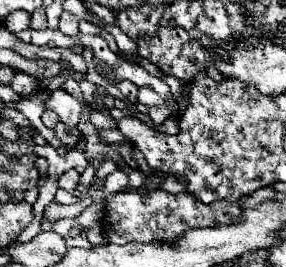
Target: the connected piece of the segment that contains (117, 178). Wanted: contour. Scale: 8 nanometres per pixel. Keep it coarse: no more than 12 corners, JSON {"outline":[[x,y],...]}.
{"outline":[[123,170],[109,174],[103,186],[107,200],[113,192],[127,188]]}

